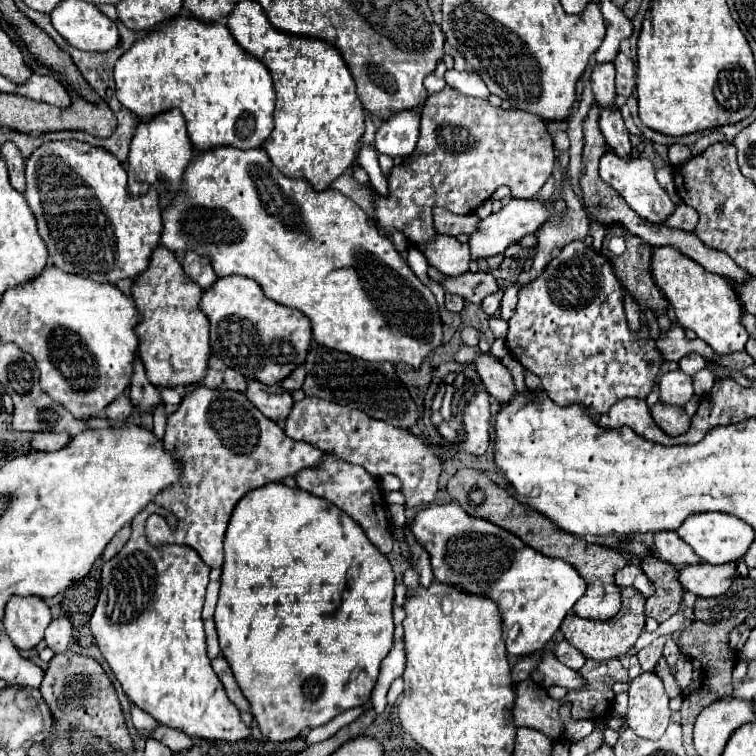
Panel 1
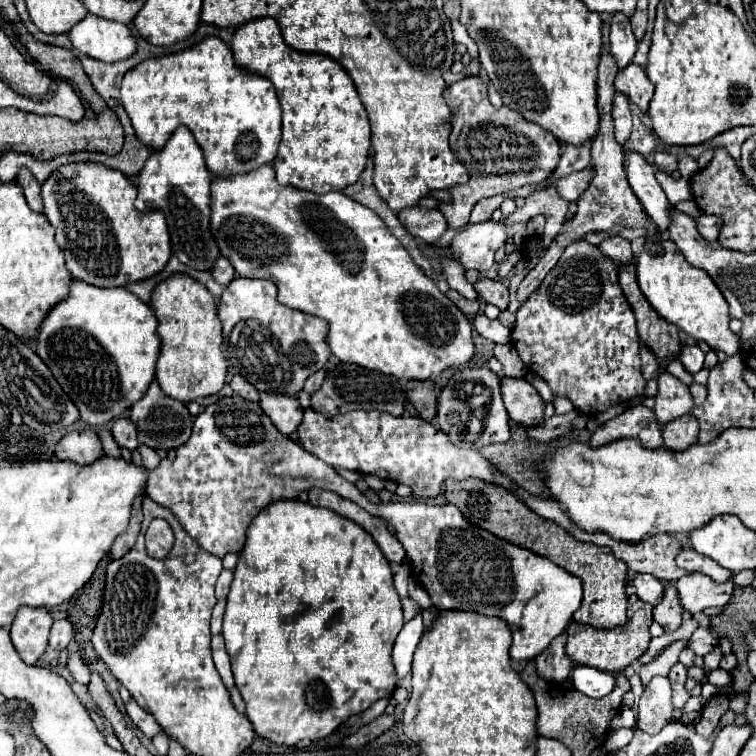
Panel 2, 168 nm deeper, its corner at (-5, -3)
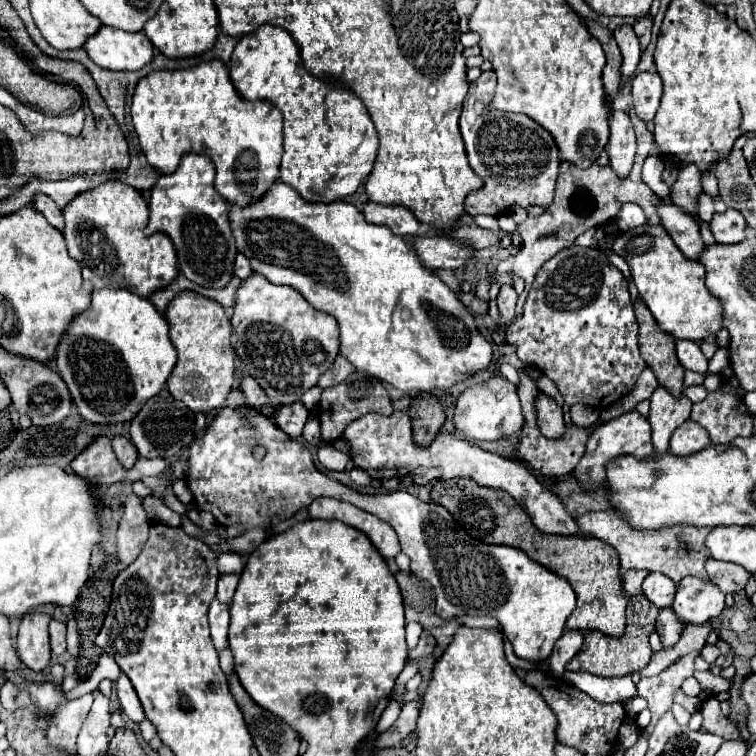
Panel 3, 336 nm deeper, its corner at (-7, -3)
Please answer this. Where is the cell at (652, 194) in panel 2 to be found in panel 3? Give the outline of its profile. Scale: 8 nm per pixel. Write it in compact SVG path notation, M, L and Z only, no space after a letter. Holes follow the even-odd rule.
M663 199L659 201L659 213L661 213L663 227L673 237L681 253L691 261L699 261L699 255L703 253L705 243L701 239L695 217L691 217L689 213L683 213L677 205Z

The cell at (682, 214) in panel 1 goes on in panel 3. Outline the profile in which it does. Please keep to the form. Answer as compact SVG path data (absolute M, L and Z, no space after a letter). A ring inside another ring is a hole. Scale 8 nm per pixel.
M727 209L727 213L723 215L717 213L711 221L711 231L717 243L727 243L727 245L741 243L745 239L745 227L747 227L747 221L735 209Z

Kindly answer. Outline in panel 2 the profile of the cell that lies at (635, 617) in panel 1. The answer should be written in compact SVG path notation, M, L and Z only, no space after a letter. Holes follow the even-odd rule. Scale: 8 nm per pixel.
M637 595L629 597L629 609L627 609L627 623L621 627L613 627L613 629L595 629L591 625L583 625L577 621L571 621L571 625L567 627L567 655L571 655L571 659L579 665L587 665L587 667L595 667L601 671L609 671L609 673L617 673L623 671L625 667L629 667L637 657L641 657L649 645L651 633L649 627L653 623L651 617L651 605L641 601Z

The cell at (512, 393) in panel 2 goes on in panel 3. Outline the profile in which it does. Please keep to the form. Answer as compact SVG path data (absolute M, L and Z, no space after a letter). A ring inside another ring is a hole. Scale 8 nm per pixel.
M539 393L535 405L537 405L537 423L541 433L549 439L557 439L559 435L563 435L565 421L563 421L561 407L545 393Z

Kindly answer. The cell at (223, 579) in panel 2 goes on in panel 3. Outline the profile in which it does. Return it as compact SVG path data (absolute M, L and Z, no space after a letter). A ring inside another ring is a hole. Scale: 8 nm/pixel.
M221 553L217 557L217 569L219 573L241 573L243 561L237 553Z

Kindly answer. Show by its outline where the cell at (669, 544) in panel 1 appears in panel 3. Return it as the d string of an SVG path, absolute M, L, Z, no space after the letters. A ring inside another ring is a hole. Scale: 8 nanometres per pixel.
M709 559L705 563L707 573L709 573L709 581L715 583L721 591L735 595L739 591L745 589L747 581L749 581L749 573L735 563L727 563L727 561L717 561L717 559Z

